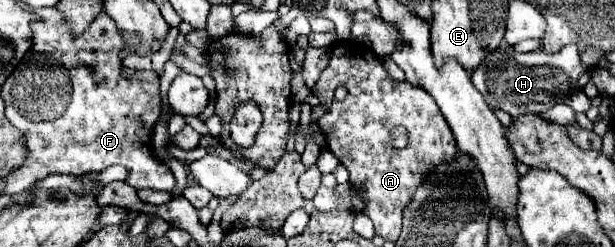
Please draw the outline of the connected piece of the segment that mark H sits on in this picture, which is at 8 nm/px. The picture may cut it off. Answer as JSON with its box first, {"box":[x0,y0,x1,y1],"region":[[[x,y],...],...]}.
{"box":[471,41,593,117],"region":[[[503,41],[495,53],[487,55],[487,59],[475,67],[475,71],[471,71],[471,83],[485,97],[491,109],[501,109],[511,117],[521,117],[529,113],[545,113],[553,105],[563,103],[575,91],[579,77],[593,73],[593,69],[583,65],[575,43],[567,43],[557,53],[519,53],[513,45]]]}

